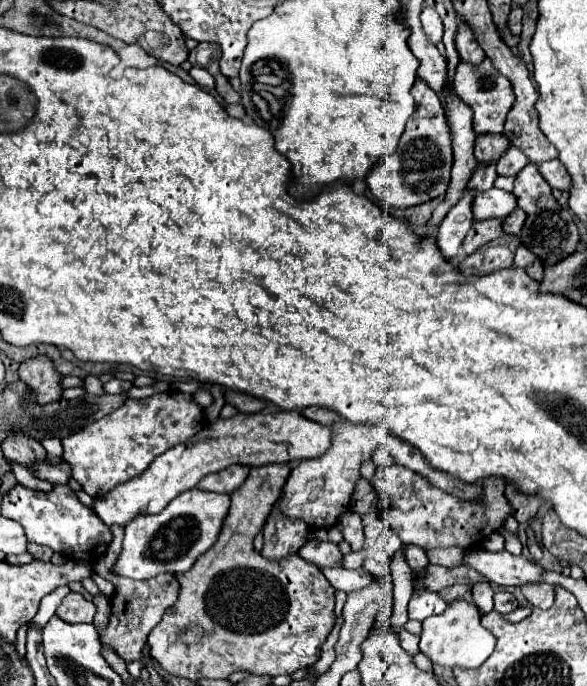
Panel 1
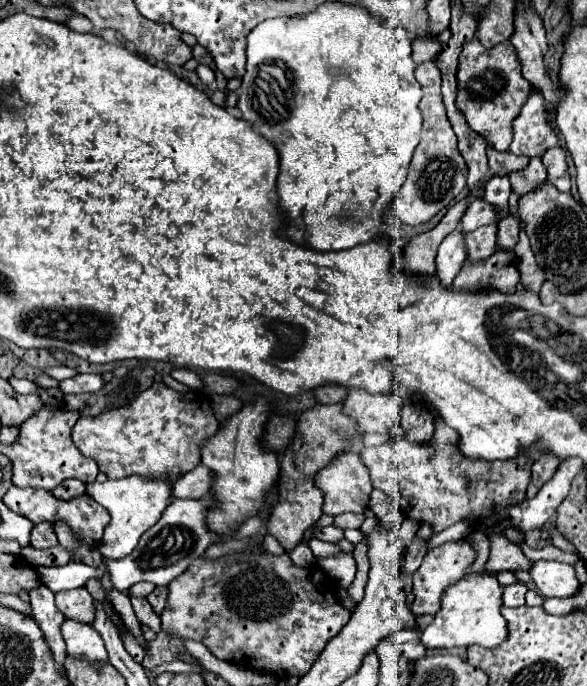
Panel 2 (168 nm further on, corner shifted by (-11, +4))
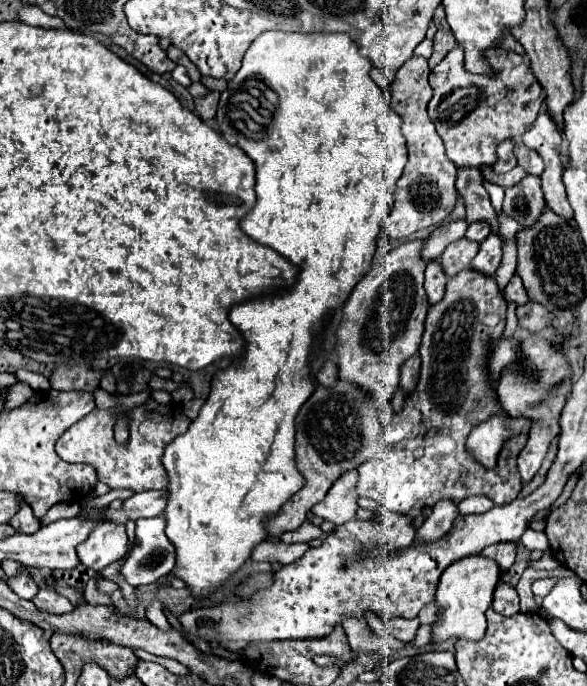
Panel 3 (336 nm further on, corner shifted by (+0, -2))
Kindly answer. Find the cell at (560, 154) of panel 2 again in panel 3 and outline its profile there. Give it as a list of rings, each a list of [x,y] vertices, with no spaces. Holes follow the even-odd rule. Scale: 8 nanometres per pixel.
[[[517,144],[517,146],[515,146],[515,156],[517,156],[519,164],[525,168],[527,174],[539,176],[539,174],[543,172],[543,160],[535,154],[535,150],[527,148],[525,144]]]

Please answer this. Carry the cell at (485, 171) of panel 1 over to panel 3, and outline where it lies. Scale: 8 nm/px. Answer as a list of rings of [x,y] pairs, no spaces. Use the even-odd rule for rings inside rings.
[[[481,220],[481,222],[473,222],[473,224],[469,224],[465,238],[475,240],[475,242],[481,242],[481,240],[485,240],[485,238],[489,236],[489,232],[491,232],[491,226],[489,226],[487,222]]]

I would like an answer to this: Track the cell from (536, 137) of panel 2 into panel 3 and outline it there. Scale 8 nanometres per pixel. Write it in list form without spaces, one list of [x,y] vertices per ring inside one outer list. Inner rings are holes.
[[[507,138],[507,140],[503,140],[497,146],[497,162],[493,164],[493,170],[497,174],[505,174],[505,172],[509,172],[511,168],[517,166],[517,158],[513,154],[513,148],[515,146],[517,146],[517,142],[513,138]]]

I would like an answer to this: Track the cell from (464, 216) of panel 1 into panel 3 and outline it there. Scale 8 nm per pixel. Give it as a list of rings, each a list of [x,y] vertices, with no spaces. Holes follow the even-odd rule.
[[[439,260],[427,262],[427,268],[425,268],[425,290],[427,290],[427,298],[429,298],[431,304],[437,304],[443,298],[445,284],[447,284],[447,274],[443,272],[441,262]]]

